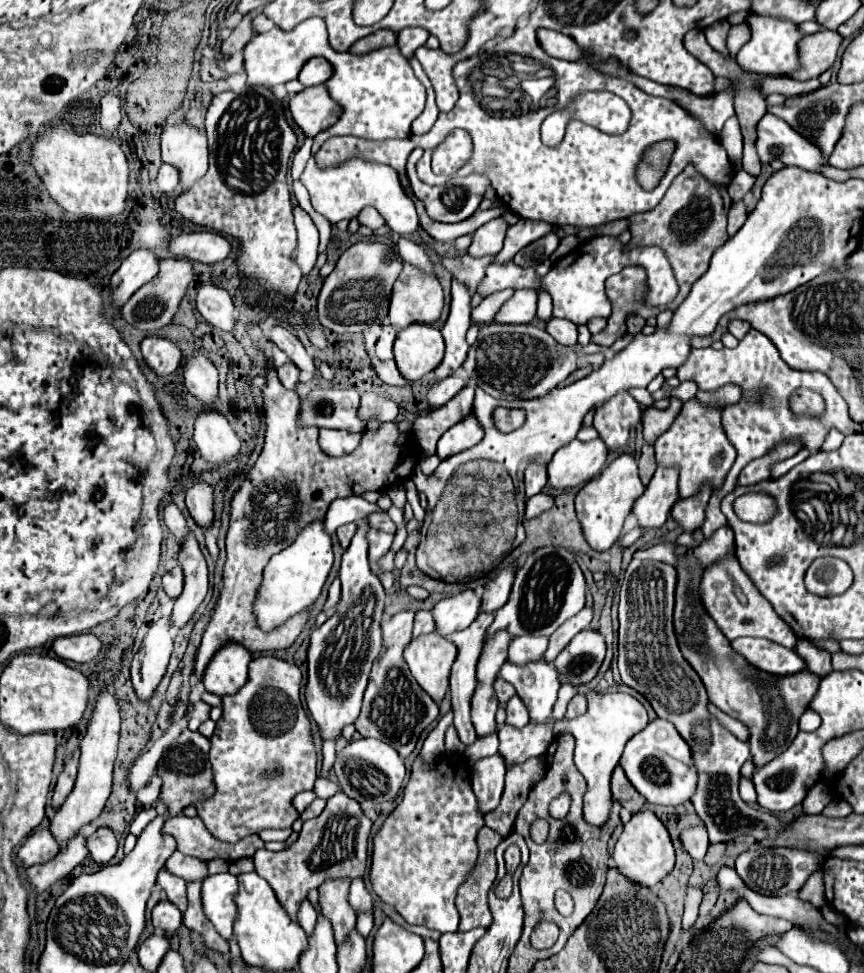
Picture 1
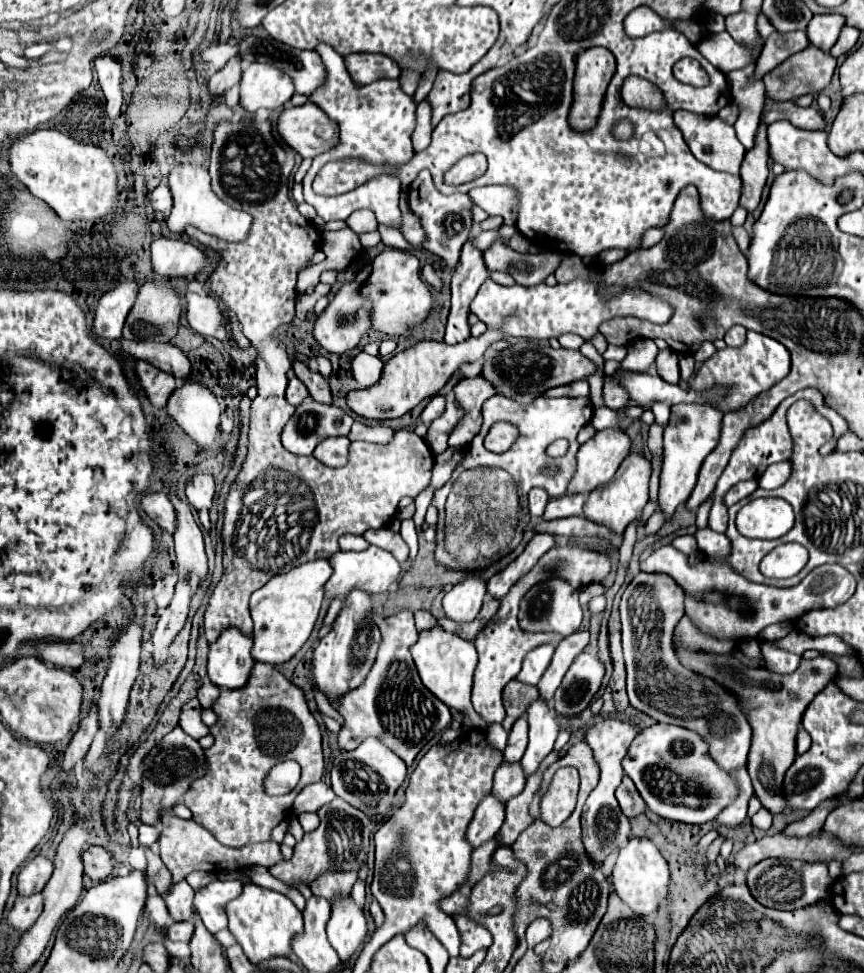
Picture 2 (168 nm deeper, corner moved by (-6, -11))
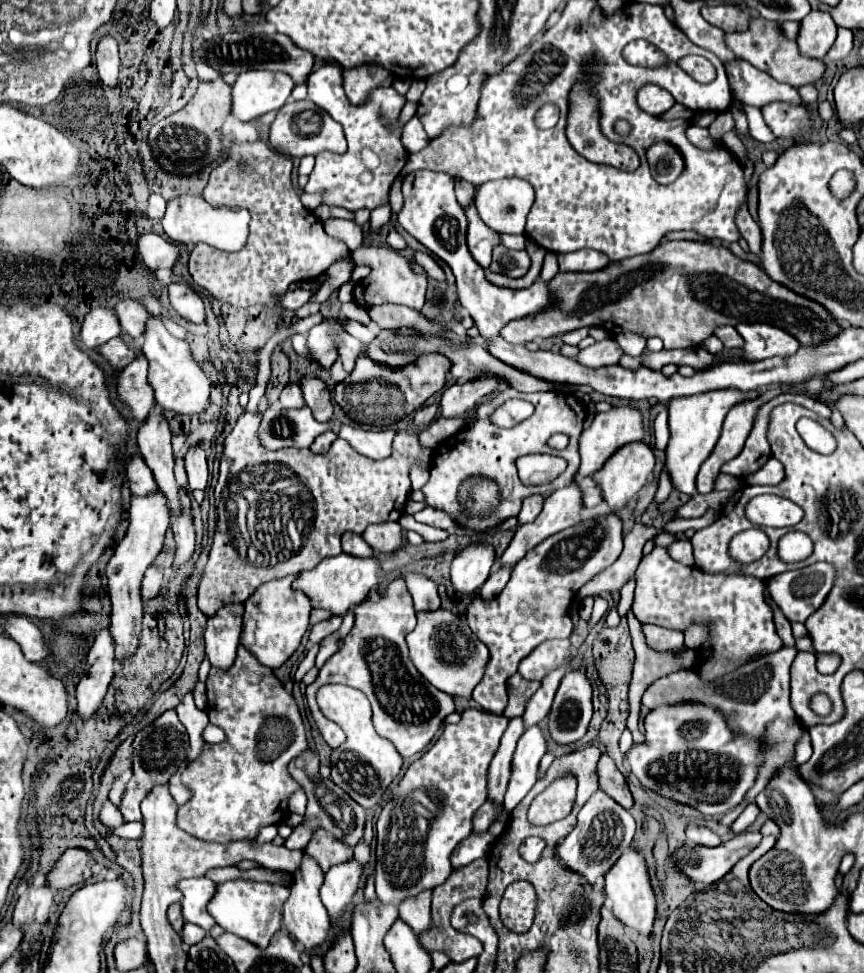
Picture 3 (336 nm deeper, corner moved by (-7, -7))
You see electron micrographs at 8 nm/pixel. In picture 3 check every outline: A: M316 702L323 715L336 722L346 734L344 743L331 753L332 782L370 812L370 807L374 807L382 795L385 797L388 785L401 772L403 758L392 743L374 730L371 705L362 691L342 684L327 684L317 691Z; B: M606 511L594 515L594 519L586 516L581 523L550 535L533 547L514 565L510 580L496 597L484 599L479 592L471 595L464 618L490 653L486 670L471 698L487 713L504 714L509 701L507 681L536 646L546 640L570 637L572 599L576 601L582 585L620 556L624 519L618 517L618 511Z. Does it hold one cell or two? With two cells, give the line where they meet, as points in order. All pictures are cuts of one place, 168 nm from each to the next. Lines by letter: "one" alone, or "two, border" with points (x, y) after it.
A: one
B: one

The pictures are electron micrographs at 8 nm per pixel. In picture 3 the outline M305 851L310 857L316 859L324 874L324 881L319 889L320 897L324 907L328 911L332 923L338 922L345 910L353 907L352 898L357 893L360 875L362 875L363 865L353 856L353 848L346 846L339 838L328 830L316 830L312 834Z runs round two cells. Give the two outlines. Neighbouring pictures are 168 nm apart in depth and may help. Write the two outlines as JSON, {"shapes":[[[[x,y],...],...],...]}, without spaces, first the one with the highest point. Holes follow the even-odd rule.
{"shapes":[[[[316,830],[305,851],[320,864],[322,872],[333,865],[340,865],[353,856],[353,848],[346,846],[328,830]]],[[[352,856],[325,872],[319,892],[332,923],[338,922],[345,910],[353,907],[352,898],[357,893],[362,869],[363,865]]]]}

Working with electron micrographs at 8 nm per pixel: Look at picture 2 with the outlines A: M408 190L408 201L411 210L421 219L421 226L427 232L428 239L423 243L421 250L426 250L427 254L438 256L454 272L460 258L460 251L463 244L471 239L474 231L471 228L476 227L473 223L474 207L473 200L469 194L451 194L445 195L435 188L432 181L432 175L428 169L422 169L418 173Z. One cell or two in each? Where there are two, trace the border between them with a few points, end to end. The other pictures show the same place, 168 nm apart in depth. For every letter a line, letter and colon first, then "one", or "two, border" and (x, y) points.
A: one

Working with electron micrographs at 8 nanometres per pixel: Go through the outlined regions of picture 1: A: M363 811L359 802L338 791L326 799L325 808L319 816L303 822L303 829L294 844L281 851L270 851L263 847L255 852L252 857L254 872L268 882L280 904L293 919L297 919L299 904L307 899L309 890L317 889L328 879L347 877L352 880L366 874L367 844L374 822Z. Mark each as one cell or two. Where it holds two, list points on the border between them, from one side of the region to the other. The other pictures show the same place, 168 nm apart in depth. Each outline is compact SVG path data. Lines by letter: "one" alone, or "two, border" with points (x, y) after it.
A: one

